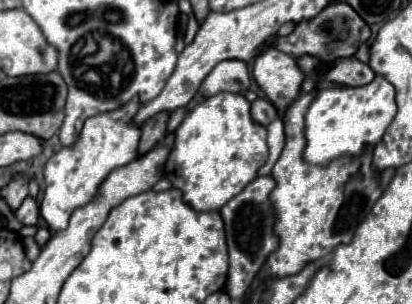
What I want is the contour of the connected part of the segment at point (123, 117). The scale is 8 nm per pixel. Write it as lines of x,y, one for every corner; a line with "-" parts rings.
133,97
129,103
125,103
115,111
89,117
85,121
79,139
71,147
63,147
47,161
45,165
47,187
41,201
41,217
45,219
51,231
65,229
65,221
69,221
71,213
95,197
99,183
109,175
109,171
137,157
141,127
133,125
133,113
137,113
139,107
141,107
139,97

